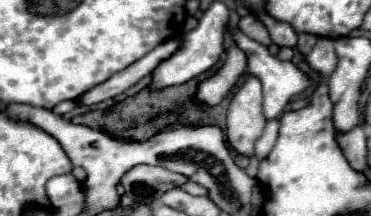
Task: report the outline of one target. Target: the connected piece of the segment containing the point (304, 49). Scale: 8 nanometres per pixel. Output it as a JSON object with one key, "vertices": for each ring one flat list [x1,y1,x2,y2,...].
{"vertices":[[301,33,301,35,299,35,299,41,297,41,297,47,295,47,295,49,297,49,301,55,307,55,307,53,313,49,315,41,317,41,317,37,315,37,315,35]]}

